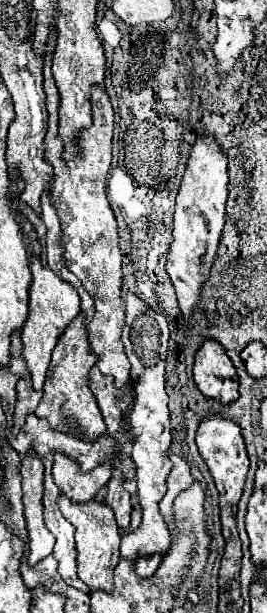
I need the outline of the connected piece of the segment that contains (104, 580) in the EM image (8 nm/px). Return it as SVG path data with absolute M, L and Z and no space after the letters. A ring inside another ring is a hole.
M60 495L58 499L62 515L74 525L76 529L76 563L78 563L78 577L90 587L90 591L112 591L112 571L118 563L118 545L120 545L120 531L116 529L116 521L112 511L98 499L88 503L74 503Z

